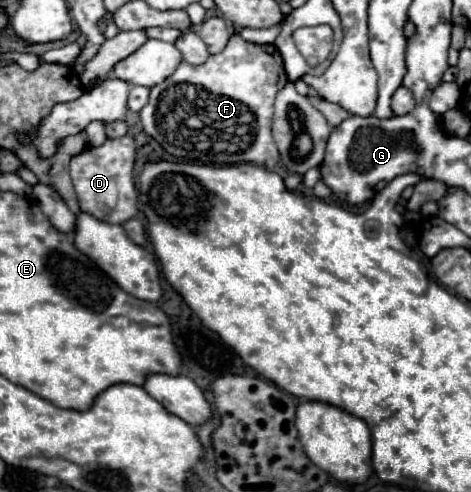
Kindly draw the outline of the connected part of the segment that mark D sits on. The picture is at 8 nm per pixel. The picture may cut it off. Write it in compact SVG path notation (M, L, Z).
M132 136L106 140L98 148L86 148L84 152L72 156L70 176L72 176L74 190L78 194L80 208L112 224L124 224L126 220L134 218L138 214L138 192L134 186L134 160L136 160L136 142Z

